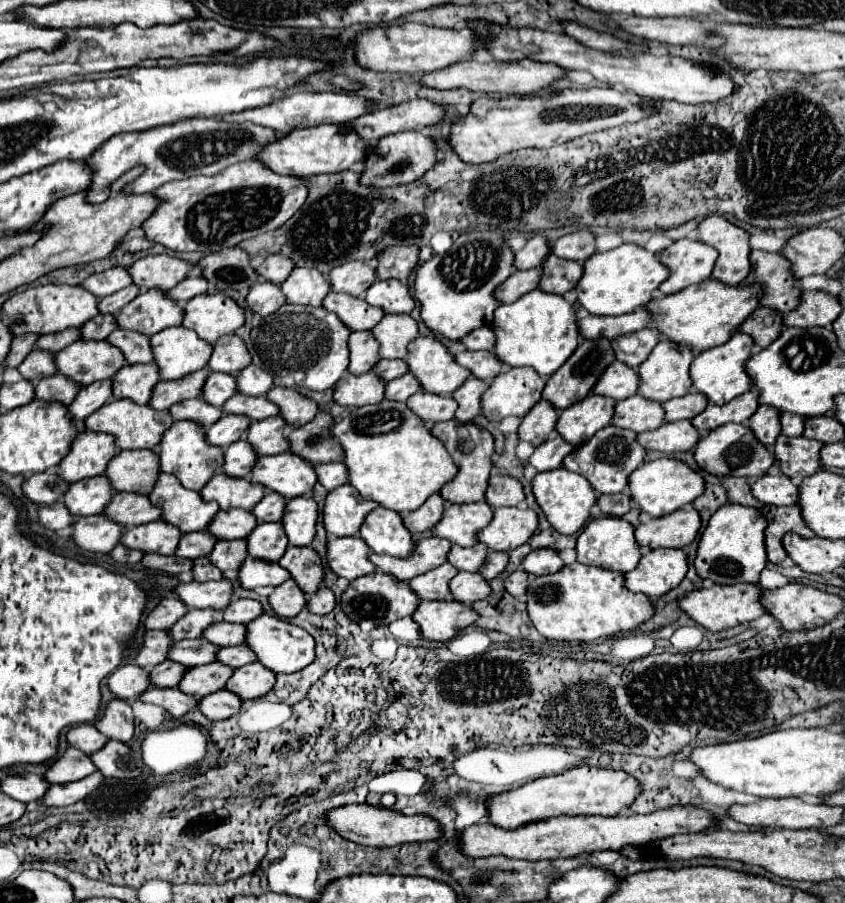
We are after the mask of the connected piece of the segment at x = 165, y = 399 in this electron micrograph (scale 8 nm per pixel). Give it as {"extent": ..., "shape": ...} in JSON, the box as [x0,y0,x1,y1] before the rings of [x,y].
{"extent":[149,367,209,409],"shape":[[[205,367],[175,381],[161,381],[155,387],[155,393],[149,405],[153,405],[155,409],[169,409],[173,403],[201,397],[207,377],[209,377],[209,369]]]}

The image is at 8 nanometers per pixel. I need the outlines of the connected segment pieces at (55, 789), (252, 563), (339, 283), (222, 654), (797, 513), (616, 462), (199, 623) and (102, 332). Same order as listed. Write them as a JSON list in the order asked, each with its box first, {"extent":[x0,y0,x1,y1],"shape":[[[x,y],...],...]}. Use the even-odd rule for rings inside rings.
[{"extent":[41,771,103,807],"shape":[[[95,771],[91,777],[85,777],[83,781],[73,781],[67,785],[51,785],[51,789],[47,791],[47,797],[43,797],[41,803],[45,803],[47,807],[65,807],[71,803],[77,803],[81,799],[85,799],[89,793],[93,793],[103,781],[103,775],[99,771]]]},{"extent":[239,557,291,589],"shape":[[[247,557],[247,561],[241,565],[241,571],[239,571],[239,581],[241,581],[241,587],[245,589],[255,589],[265,585],[275,587],[287,579],[291,579],[291,573],[287,573],[287,569],[279,567],[277,563],[261,561],[255,557]]]},{"extent":[329,261,377,297],"shape":[[[349,261],[335,267],[329,273],[331,289],[337,293],[349,293],[355,297],[365,297],[371,283],[377,279],[373,263],[367,261]]]},{"extent":[217,645,257,669],"shape":[[[235,645],[235,647],[227,647],[227,649],[221,649],[217,653],[217,659],[225,665],[231,665],[233,669],[237,667],[243,667],[243,665],[249,665],[249,663],[255,663],[257,661],[257,655],[253,653],[253,649],[249,645]]]},{"extent":[763,505,815,565],"shape":[[[769,505],[769,507],[763,507],[763,513],[769,521],[769,525],[765,529],[767,557],[775,565],[787,559],[787,551],[783,549],[783,543],[781,543],[781,539],[787,531],[795,531],[801,537],[815,537],[815,533],[811,529],[807,529],[799,505],[791,505],[791,507]]]},{"extent":[563,425,647,493],"shape":[[[607,425],[587,443],[569,453],[563,461],[563,467],[569,471],[581,473],[597,493],[621,493],[627,489],[629,475],[645,461],[647,449],[637,441],[637,433],[617,425]]]},{"extent":[169,609,215,639],"shape":[[[189,609],[185,617],[181,617],[169,631],[173,639],[191,639],[191,637],[203,637],[203,631],[215,623],[213,615],[215,609]]]},{"extent":[81,313,117,339],"shape":[[[105,313],[105,315],[97,315],[93,317],[91,321],[87,321],[87,325],[81,327],[81,333],[83,333],[83,339],[107,339],[107,335],[111,331],[117,329],[117,317],[111,315],[111,313]]]}]

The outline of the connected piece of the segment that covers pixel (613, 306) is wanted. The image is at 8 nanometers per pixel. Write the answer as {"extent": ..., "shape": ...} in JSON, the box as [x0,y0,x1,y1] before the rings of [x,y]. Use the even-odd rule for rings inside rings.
{"extent":[577,243,671,315],"shape":[[[623,243],[611,251],[595,253],[591,259],[585,261],[585,273],[577,291],[577,303],[585,307],[591,315],[623,315],[631,313],[637,307],[645,307],[653,299],[653,291],[667,281],[671,275],[669,267],[663,265],[655,253],[647,249]]]}

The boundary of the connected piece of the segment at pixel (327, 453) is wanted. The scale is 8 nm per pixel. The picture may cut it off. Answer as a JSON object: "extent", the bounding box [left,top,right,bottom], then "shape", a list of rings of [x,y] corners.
{"extent":[289,411,343,465],"shape":[[[319,411],[313,421],[303,427],[297,427],[289,435],[291,451],[307,459],[311,465],[343,461],[343,447],[331,435],[333,417],[327,411]]]}

